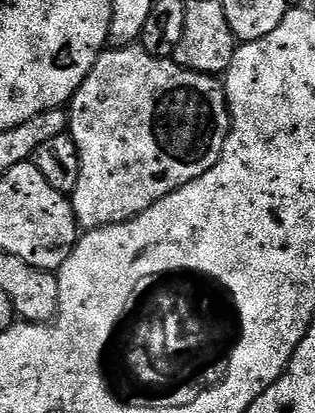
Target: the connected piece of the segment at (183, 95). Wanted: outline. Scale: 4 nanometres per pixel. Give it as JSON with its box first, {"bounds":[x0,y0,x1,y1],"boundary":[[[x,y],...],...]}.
{"bounds":[67,44,231,232],"boundary":[[[117,44],[112,48],[102,50],[91,72],[87,72],[83,84],[79,84],[79,88],[67,106],[69,116],[67,132],[75,140],[75,148],[79,148],[79,182],[75,184],[71,201],[77,217],[77,225],[85,232],[97,230],[101,226],[114,226],[119,222],[129,222],[136,214],[150,210],[159,200],[163,200],[163,196],[203,176],[203,172],[207,172],[219,160],[231,125],[229,101],[225,98],[225,87],[220,77],[183,68],[178,62],[173,61],[172,57],[152,54],[139,44]]]}

